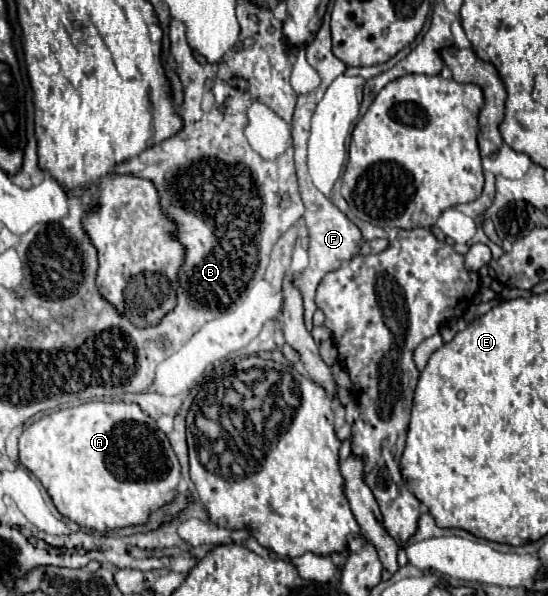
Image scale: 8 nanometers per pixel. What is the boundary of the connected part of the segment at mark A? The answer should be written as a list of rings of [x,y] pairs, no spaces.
[[[88,402],[32,422],[20,436],[20,464],[42,482],[62,516],[98,532],[144,524],[152,510],[174,498],[180,482],[180,464],[166,434],[136,404],[126,402]]]

